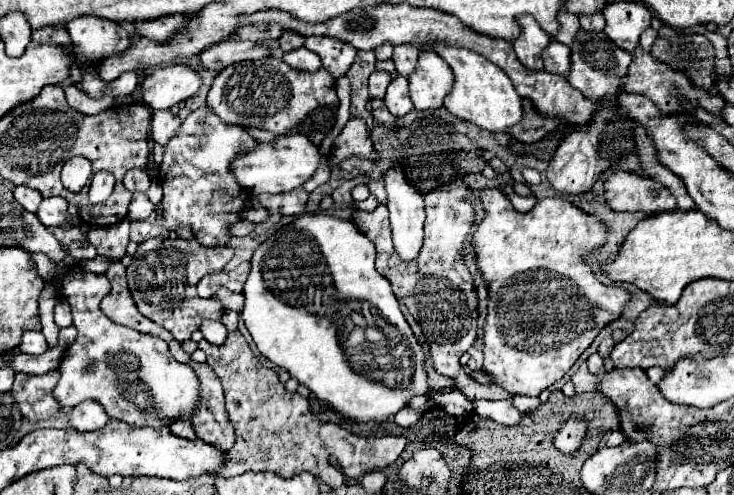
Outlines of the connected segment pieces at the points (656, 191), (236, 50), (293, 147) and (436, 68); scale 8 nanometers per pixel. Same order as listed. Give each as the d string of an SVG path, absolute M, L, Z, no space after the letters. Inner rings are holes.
M617 172L605 182L605 198L613 210L627 212L667 212L675 208L675 198L659 182L627 172Z
M239 40L239 42L221 42L217 46L211 46L199 54L203 68L209 70L223 70L229 64L237 64L243 60L259 60L271 56L271 48L267 44L257 44L249 40Z
M291 134L291 136L281 136L271 144L259 144L251 154L237 158L233 170L237 182L243 184L245 190L249 190L251 194L263 194L263 192L281 194L301 188L325 162L329 162L329 156L325 156L317 144L313 144L303 134Z
M421 52L419 66L409 78L409 92L415 110L437 110L451 92L455 76L449 64L435 52Z

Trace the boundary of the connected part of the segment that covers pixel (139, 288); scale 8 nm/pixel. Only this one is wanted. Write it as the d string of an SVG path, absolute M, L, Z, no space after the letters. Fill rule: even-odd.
M151 238L139 244L133 254L131 264L127 266L127 282L131 296L139 308L139 312L169 330L175 340L189 340L191 334L199 328L203 318L219 320L223 308L219 302L205 300L197 296L197 282L209 274L219 272L233 258L233 250L225 248L205 248L199 242L181 240L181 238ZM145 264L147 264L147 280L145 280ZM199 316L199 318L197 318Z

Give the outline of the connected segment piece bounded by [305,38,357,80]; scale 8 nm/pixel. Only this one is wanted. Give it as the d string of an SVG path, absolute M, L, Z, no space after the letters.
M305 38L305 48L321 56L323 68L335 80L347 74L347 70L351 68L357 56L357 50L353 46L347 46L345 42L339 42L337 38Z

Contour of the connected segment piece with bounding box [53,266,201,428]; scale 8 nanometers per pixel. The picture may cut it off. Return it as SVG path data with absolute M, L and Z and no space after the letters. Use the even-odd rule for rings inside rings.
M79 266L65 274L61 296L65 296L71 304L77 338L61 360L61 378L53 396L63 408L73 408L83 400L95 400L103 404L111 418L139 428L163 428L177 420L191 420L199 410L201 396L201 382L197 374L187 364L171 358L165 340L135 332L109 320L99 308L99 300L107 296L109 290L111 284L105 274L85 272ZM89 362L95 364L91 372L85 370Z

